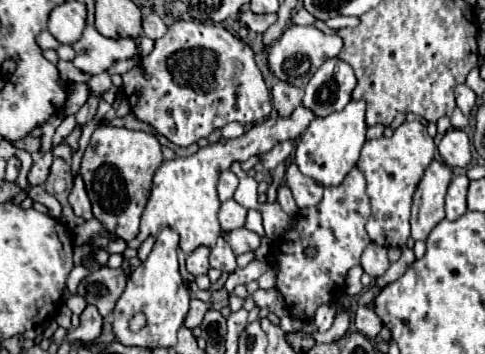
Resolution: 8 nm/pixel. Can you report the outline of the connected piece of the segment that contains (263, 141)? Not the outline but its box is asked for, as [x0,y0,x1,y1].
[127,107,315,253]

